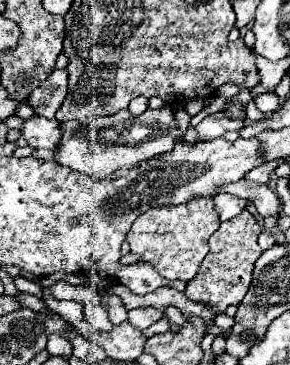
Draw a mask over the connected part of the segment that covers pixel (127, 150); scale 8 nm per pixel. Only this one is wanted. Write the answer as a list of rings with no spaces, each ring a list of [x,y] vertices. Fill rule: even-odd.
[[[169,105],[161,107],[161,109],[147,109],[143,115],[133,117],[131,111],[123,109],[115,115],[109,117],[99,117],[99,119],[87,119],[85,123],[77,123],[77,121],[65,121],[63,123],[63,151],[55,151],[55,157],[61,165],[85,173],[93,179],[117,179],[119,171],[123,167],[131,169],[135,165],[139,165],[141,161],[147,161],[155,155],[173,151],[175,143],[181,141],[179,135],[179,127],[173,119],[173,111]],[[133,125],[145,125],[153,131],[153,137],[135,143],[131,139],[131,129]]]

